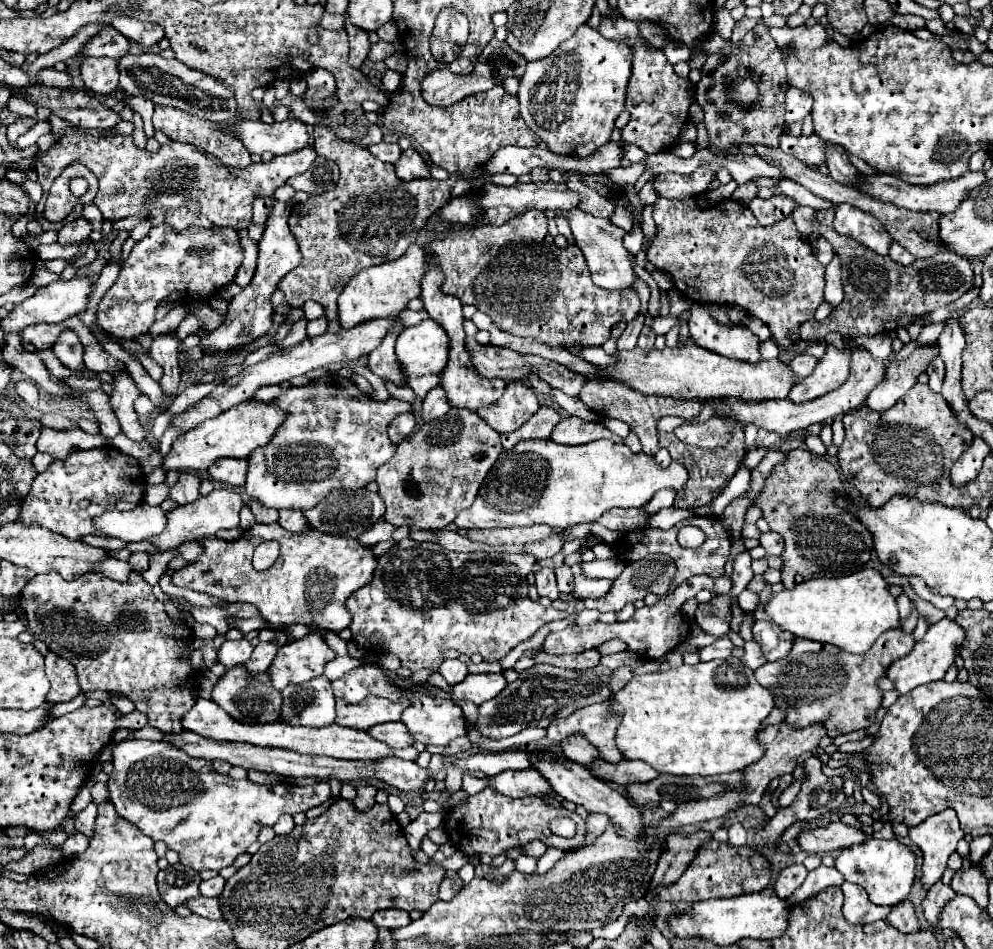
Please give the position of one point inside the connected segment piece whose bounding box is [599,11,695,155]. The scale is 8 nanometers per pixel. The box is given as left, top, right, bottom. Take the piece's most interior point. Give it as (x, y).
(658, 101)

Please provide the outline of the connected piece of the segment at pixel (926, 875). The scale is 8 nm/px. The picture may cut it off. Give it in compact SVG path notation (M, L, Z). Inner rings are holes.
M951 809L941 811L939 815L931 815L923 823L919 823L919 827L911 827L909 837L923 851L921 881L929 889L941 879L949 855L955 851L957 841L963 839L959 819Z

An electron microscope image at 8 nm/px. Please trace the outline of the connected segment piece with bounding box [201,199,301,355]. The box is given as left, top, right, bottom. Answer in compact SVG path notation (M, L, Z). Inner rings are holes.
M277 201L271 205L271 215L267 217L267 227L265 233L259 241L259 259L257 259L257 269L255 275L251 279L251 283L229 301L229 311L227 311L227 321L225 325L221 325L215 331L209 331L209 337L201 341L201 347L213 355L213 353L225 353L225 351L233 351L239 349L241 345L251 343L253 339L265 335L271 327L271 315L273 315L273 307L271 307L271 293L277 287L277 283L301 263L301 251L299 245L295 243L295 237L289 231L287 219L291 215L291 205L285 201Z

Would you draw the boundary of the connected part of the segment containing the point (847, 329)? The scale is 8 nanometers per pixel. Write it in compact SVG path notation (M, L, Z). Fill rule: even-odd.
M833 227L823 229L823 237L831 243L835 255L841 259L845 299L825 321L811 319L809 323L801 325L801 339L805 341L823 339L831 331L837 331L845 339L857 335L891 333L901 327L909 327L917 317L929 315L931 311L957 301L973 287L973 263L957 253L943 251L927 259L917 259L911 265L901 265L889 255L875 255L875 251L839 235Z

